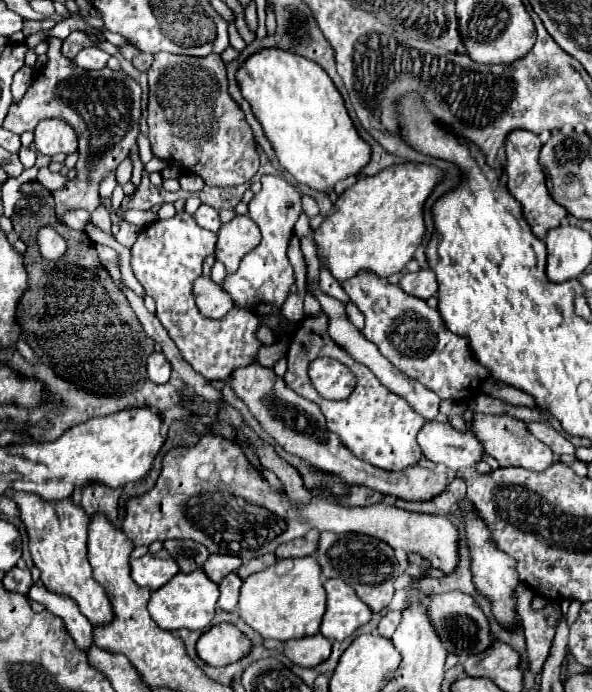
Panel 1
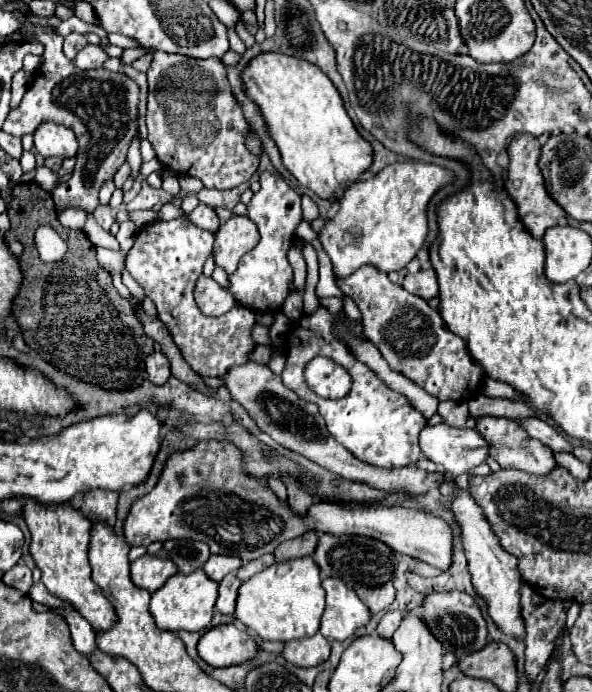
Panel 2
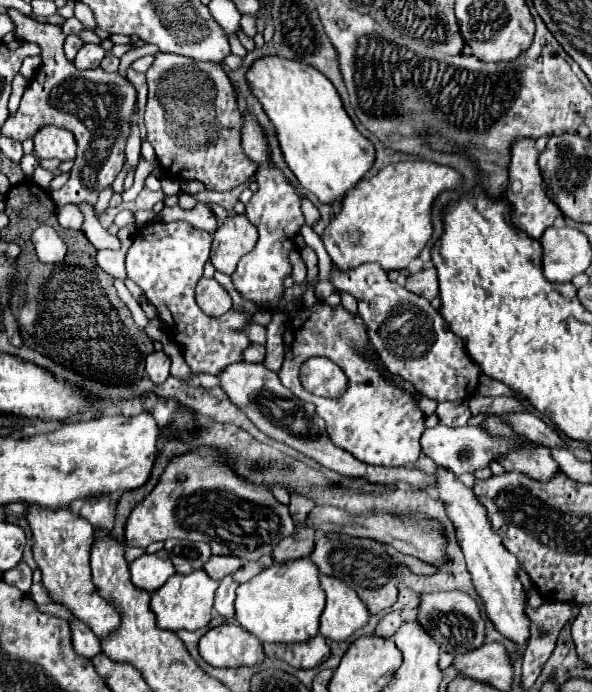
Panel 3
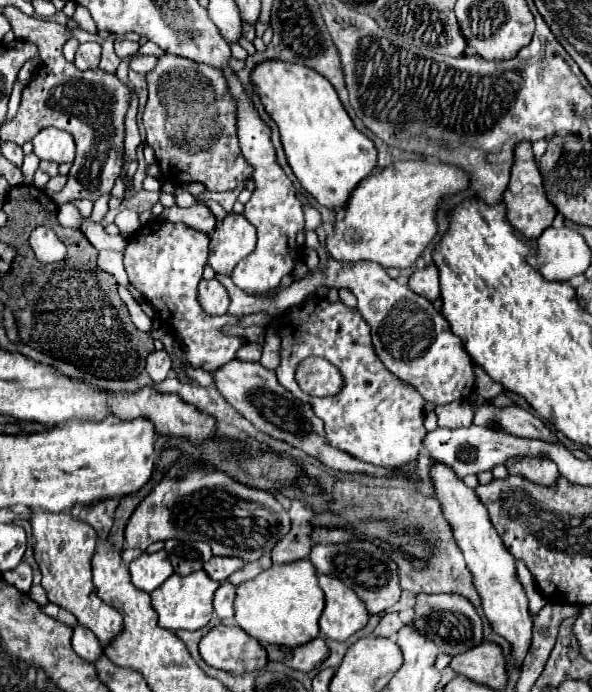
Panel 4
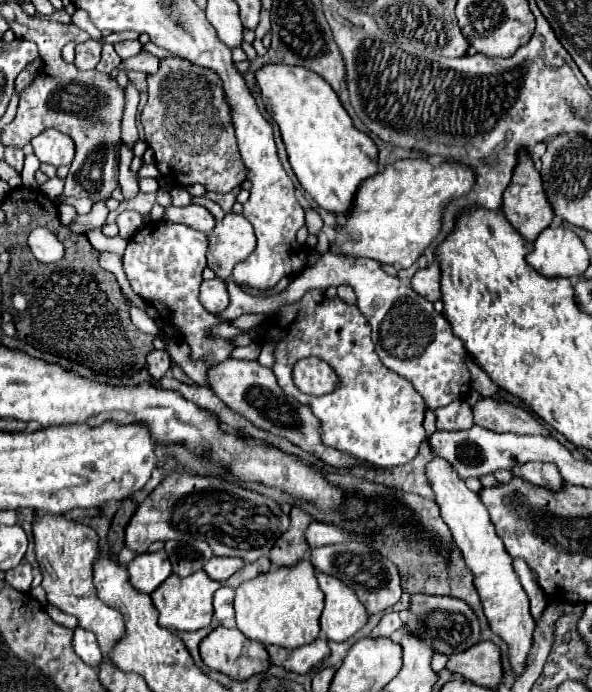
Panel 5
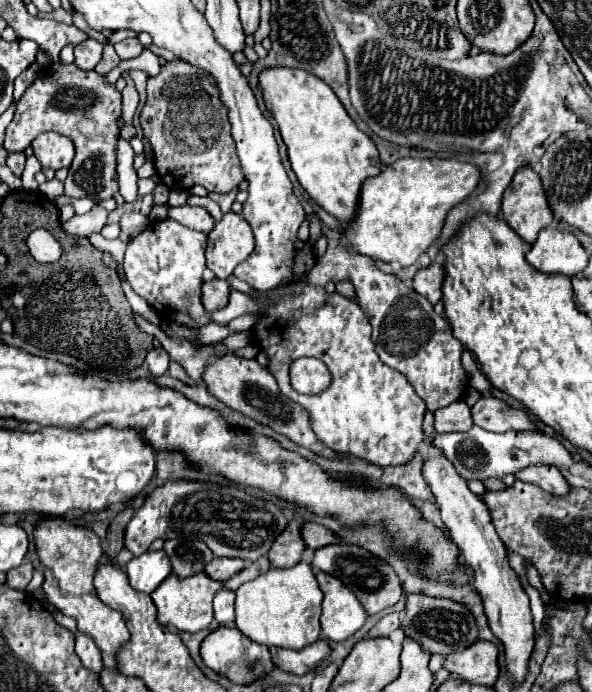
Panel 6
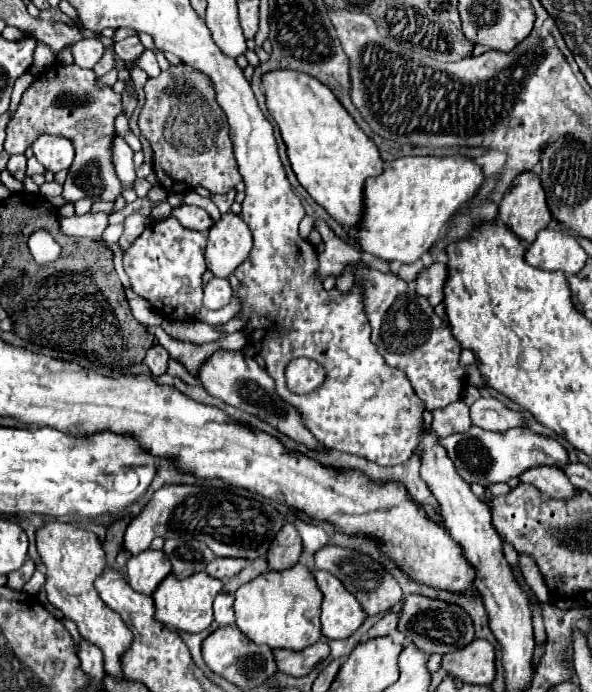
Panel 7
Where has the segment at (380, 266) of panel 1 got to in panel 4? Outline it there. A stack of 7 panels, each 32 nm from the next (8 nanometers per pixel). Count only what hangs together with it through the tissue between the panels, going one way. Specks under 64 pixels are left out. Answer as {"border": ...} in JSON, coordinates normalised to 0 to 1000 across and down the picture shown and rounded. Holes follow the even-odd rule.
{"border":[[[679,231],[615,257],[591,280],[578,318],[564,321],[564,335],[551,341],[551,361],[571,379],[628,376],[645,387],[689,387],[736,341],[736,301],[750,280],[770,280],[791,272],[791,254],[760,237],[723,231]]]}

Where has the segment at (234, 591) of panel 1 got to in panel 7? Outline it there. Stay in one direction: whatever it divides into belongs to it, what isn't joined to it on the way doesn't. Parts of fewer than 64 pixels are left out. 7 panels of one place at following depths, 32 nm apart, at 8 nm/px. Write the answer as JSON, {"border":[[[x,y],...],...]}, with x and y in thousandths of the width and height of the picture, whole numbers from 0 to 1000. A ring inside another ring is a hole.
{"border":[[[372,855],[365,861],[365,867],[361,867],[361,896],[372,905],[392,905],[395,902],[392,873],[395,873],[395,858],[389,858],[389,855]]]}

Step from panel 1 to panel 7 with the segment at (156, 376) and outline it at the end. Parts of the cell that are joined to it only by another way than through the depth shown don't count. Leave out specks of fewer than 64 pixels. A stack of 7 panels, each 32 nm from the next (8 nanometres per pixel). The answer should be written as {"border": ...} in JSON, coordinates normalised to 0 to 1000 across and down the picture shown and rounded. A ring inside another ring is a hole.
{"border":[[[267,497],[267,500],[257,500],[257,503],[250,506],[243,523],[250,526],[250,532],[253,532],[253,538],[257,538],[260,543],[274,543],[274,540],[280,538],[280,532],[284,532],[284,517],[287,517],[284,509]]]}

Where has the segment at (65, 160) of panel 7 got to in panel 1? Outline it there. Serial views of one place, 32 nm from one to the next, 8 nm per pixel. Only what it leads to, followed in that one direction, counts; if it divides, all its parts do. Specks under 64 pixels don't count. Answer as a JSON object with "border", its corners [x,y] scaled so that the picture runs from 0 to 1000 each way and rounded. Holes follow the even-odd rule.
{"border":[[[74,171],[57,188],[57,208],[61,217],[91,225],[91,223],[122,223],[132,217],[132,199],[118,179],[111,179],[101,171]]]}

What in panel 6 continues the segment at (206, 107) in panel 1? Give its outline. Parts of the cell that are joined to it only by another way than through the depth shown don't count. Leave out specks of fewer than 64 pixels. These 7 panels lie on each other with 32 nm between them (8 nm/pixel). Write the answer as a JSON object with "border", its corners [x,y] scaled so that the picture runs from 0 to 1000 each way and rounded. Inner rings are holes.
{"border":[[[284,87],[267,110],[250,113],[250,147],[236,165],[236,179],[260,217],[267,254],[291,275],[338,266],[351,277],[389,277],[412,260],[385,165],[372,150],[372,130],[341,98],[324,98],[311,87]]]}

